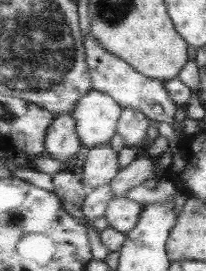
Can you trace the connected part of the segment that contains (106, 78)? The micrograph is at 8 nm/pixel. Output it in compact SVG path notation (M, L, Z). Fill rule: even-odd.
M87 32L85 38L83 38L83 47L85 47L85 59L90 71L89 75L91 75L93 89L108 94L122 108L139 110L151 121L168 122L173 126L177 105L165 88L164 81L140 74L124 61L121 61L121 58L117 58L115 54L106 53L103 47L95 42L91 32Z

